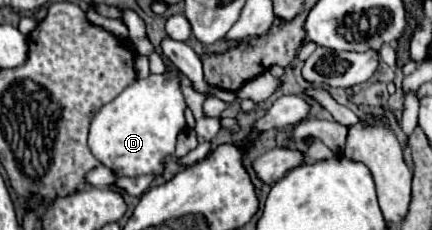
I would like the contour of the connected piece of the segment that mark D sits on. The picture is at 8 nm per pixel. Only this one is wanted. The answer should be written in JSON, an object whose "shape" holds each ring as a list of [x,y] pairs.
{"shape":[[[150,74],[124,88],[112,102],[102,106],[94,116],[88,132],[92,154],[118,176],[140,176],[164,168],[164,156],[174,154],[176,134],[186,128],[184,96],[178,88],[176,74]]]}

